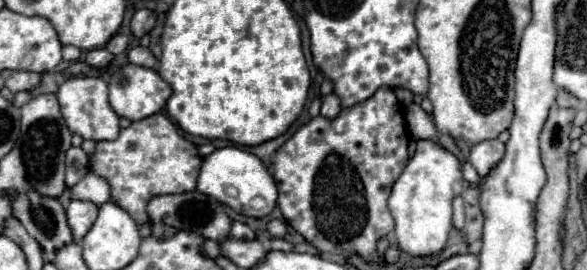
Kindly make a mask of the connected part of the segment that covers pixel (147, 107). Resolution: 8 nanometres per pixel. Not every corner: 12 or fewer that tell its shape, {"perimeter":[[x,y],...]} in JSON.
{"perimeter":[[128,63],[108,81],[118,117],[140,121],[172,95],[154,69]]}

